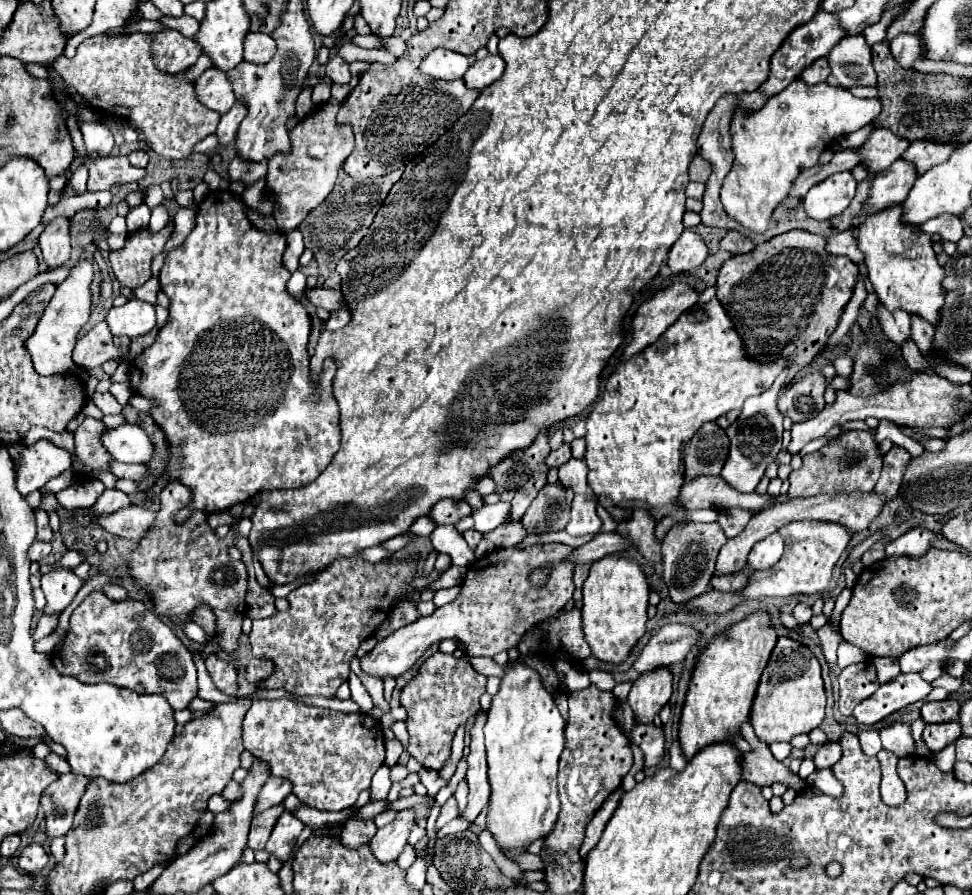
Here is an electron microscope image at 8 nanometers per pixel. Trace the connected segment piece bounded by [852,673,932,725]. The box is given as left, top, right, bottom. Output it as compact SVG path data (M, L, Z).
M900 673L898 679L880 685L874 695L856 705L852 717L860 725L874 725L894 711L910 703L922 701L930 693L930 689L932 689L930 683L926 683L918 673L916 675Z

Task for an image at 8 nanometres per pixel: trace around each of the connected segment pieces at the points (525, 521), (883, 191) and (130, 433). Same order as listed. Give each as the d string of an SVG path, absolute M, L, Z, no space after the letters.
M558 481L554 485L544 485L520 523L528 533L532 533L536 525L558 525L558 529L562 531L568 523L572 499L574 491L570 487L564 487Z
M898 159L888 169L878 173L878 177L872 181L870 197L864 203L864 213L874 213L890 205L902 203L908 197L916 179L918 173L914 163Z
M120 425L108 429L102 439L104 447L122 463L148 463L154 457L154 443L138 425Z

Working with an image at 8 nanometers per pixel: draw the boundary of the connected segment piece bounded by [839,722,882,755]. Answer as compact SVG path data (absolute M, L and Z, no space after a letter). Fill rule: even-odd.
M844 722L839 724L842 728L846 729L846 731L858 735L860 745L862 745L862 751L864 751L866 755L876 755L876 753L882 749L880 737L878 737L878 731L876 731L876 729L860 729L860 727L856 727L856 725L848 725L848 723Z

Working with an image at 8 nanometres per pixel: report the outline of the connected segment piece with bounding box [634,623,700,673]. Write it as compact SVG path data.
M668 623L660 627L638 653L634 669L638 673L644 673L652 667L674 665L688 655L688 651L698 643L698 639L700 633L694 627L682 623Z

